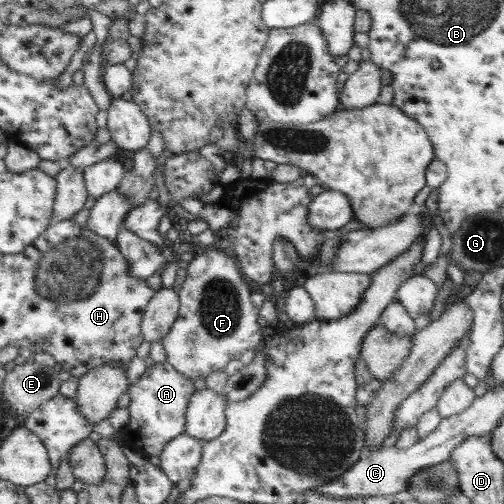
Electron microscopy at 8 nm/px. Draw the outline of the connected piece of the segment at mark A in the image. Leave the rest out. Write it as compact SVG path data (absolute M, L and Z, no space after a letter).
M168 360L148 367L128 389L131 400L128 404L128 428L133 436L127 436L125 442L151 457L159 458L171 440L186 432L186 414L195 391L192 379L179 372Z

